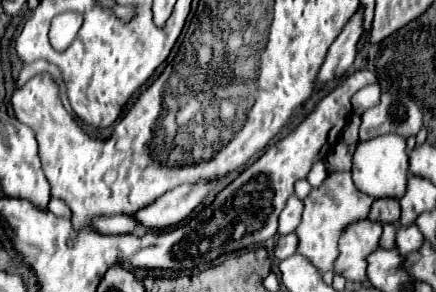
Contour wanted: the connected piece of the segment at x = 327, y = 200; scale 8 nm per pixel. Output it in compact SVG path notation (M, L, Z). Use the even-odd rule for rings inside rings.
M350 171L328 173L324 183L320 187L314 187L310 195L304 199L302 221L296 229L298 235L296 253L304 255L304 259L308 259L314 267L320 267L320 273L330 271L334 259L338 257L336 241L340 237L340 231L358 219L366 219L372 203L374 199L370 195L364 195L360 189L356 189Z

